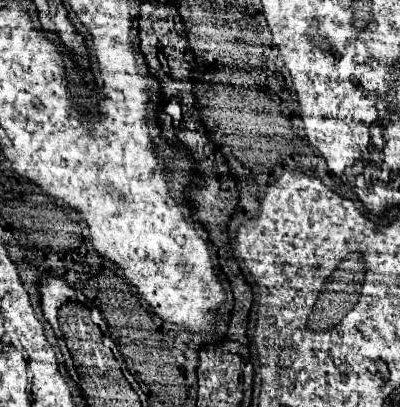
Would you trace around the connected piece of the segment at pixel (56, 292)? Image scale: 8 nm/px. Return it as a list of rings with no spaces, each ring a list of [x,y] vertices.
[[[50,273],[40,277],[38,291],[40,291],[40,305],[42,305],[46,321],[54,321],[60,305],[64,305],[66,301],[78,299],[82,303],[82,299],[86,299],[80,291],[72,289],[62,277],[50,275]]]

